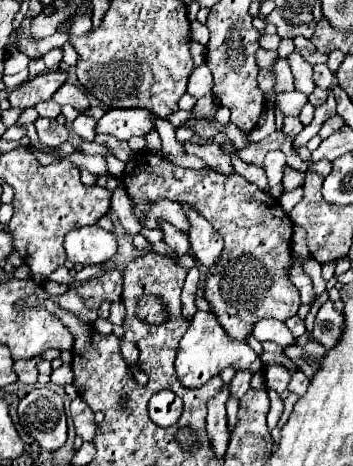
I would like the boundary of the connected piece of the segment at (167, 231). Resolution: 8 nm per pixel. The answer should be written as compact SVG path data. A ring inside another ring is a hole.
M160 220L158 226L160 226L162 234L164 234L164 242L166 242L178 256L188 254L190 244L188 244L188 234L186 234L186 232L178 230L176 226L172 226L172 224L166 222L166 220Z

